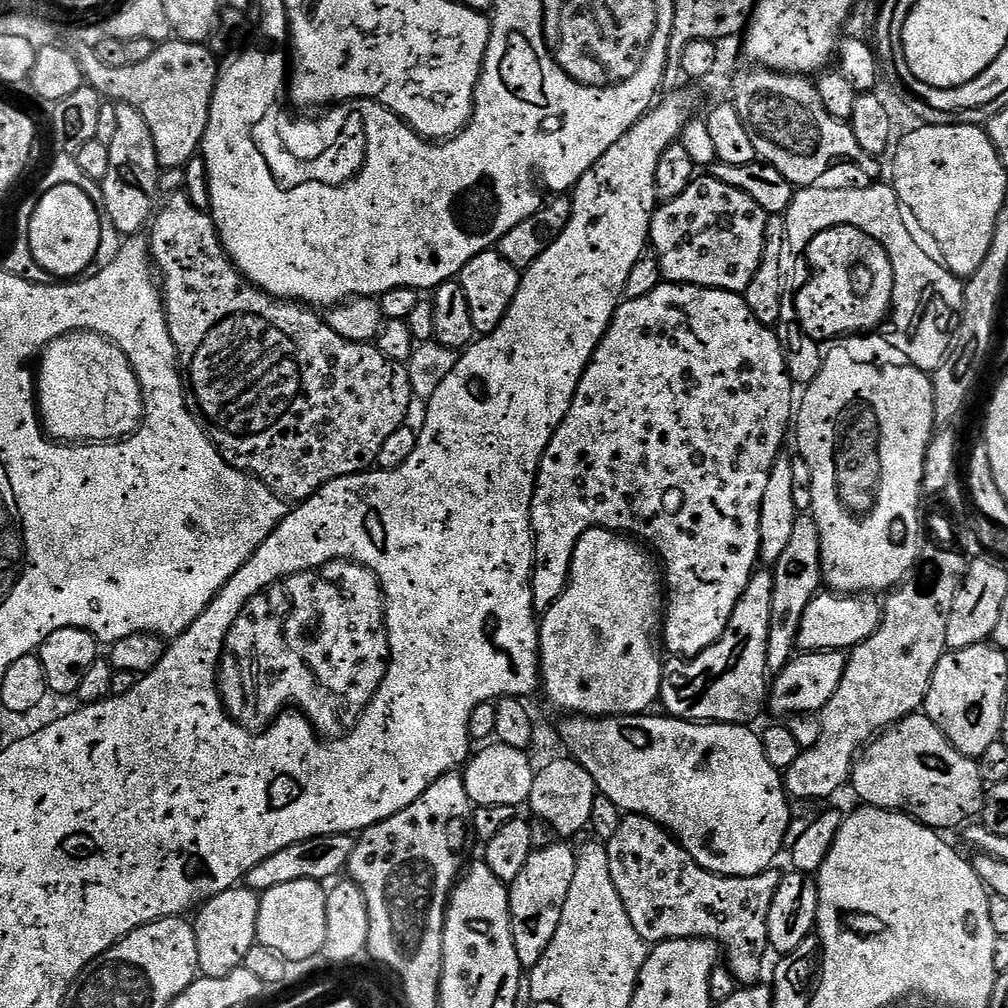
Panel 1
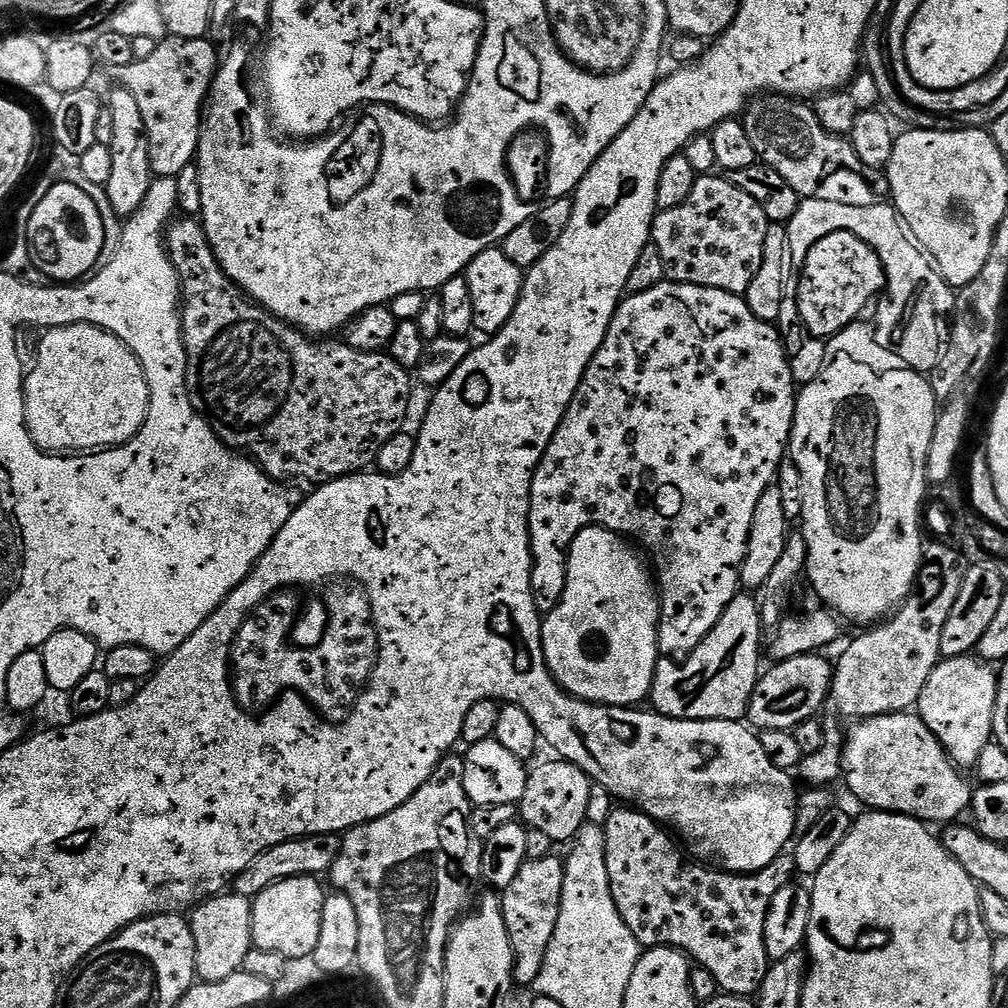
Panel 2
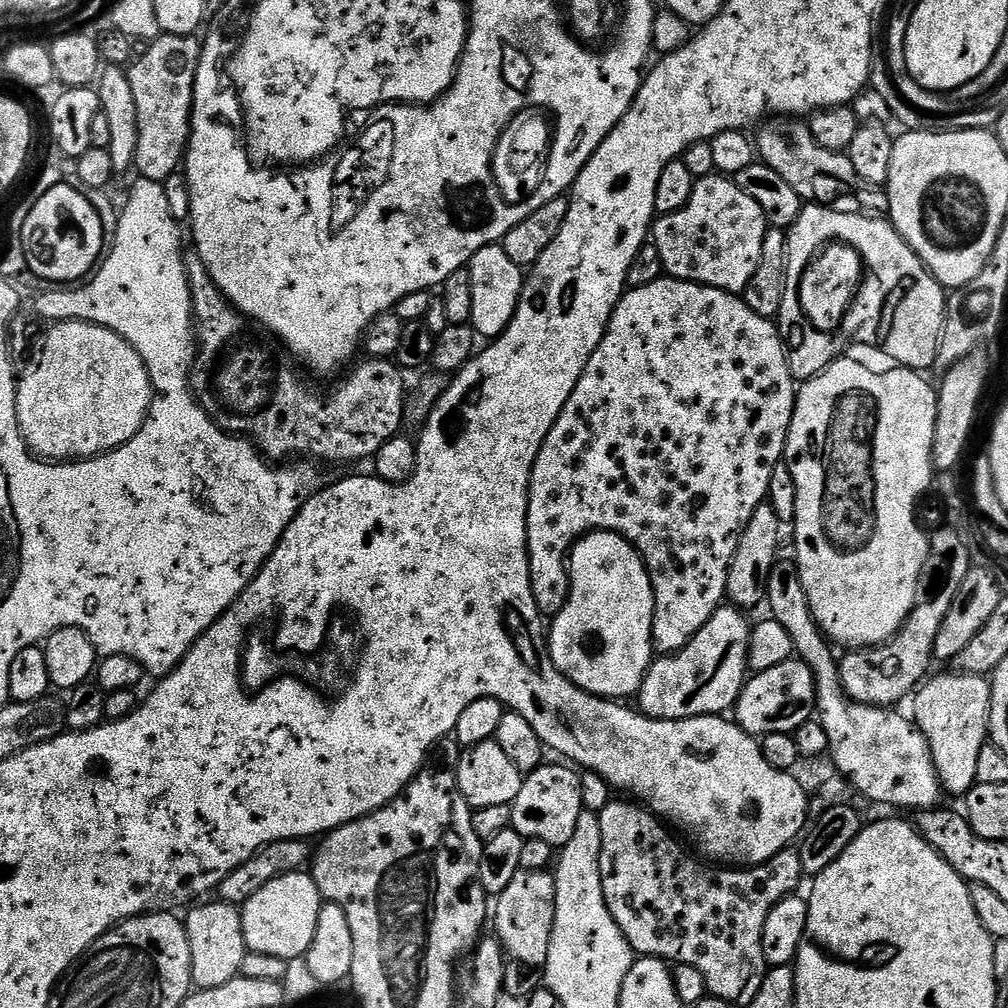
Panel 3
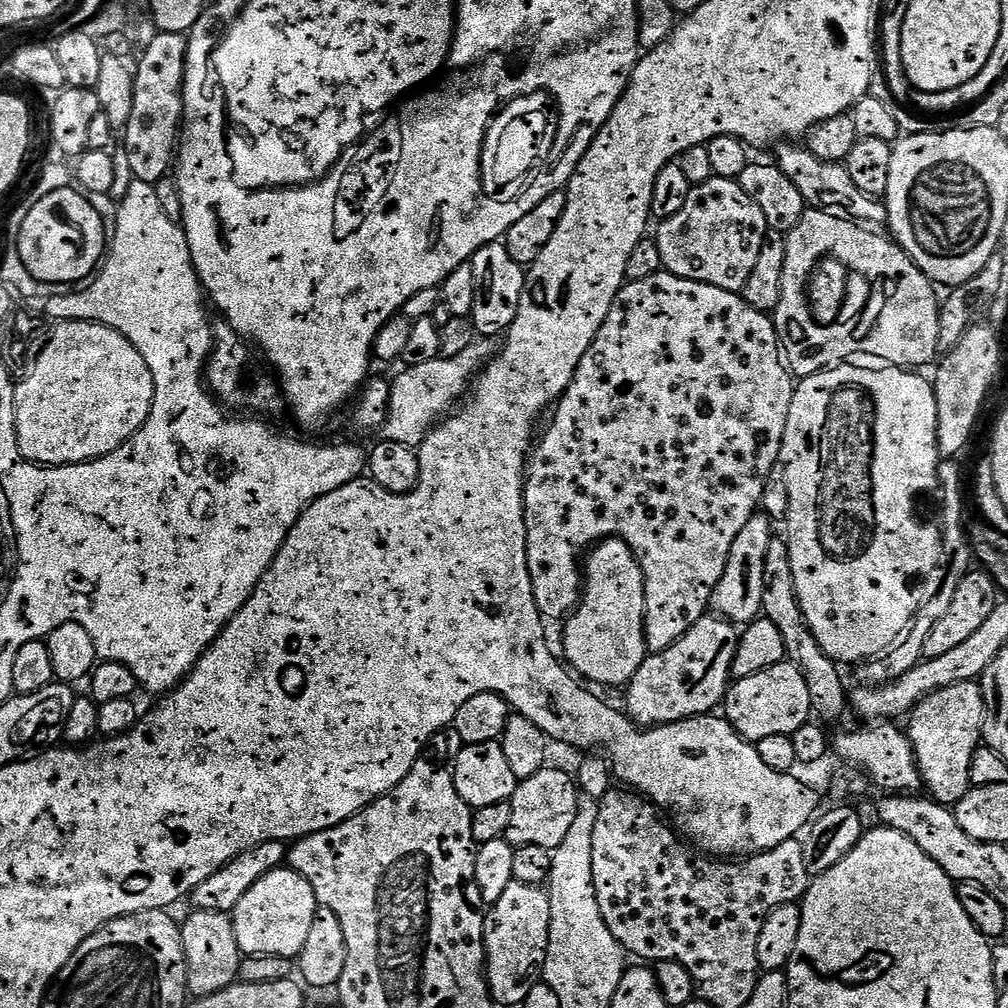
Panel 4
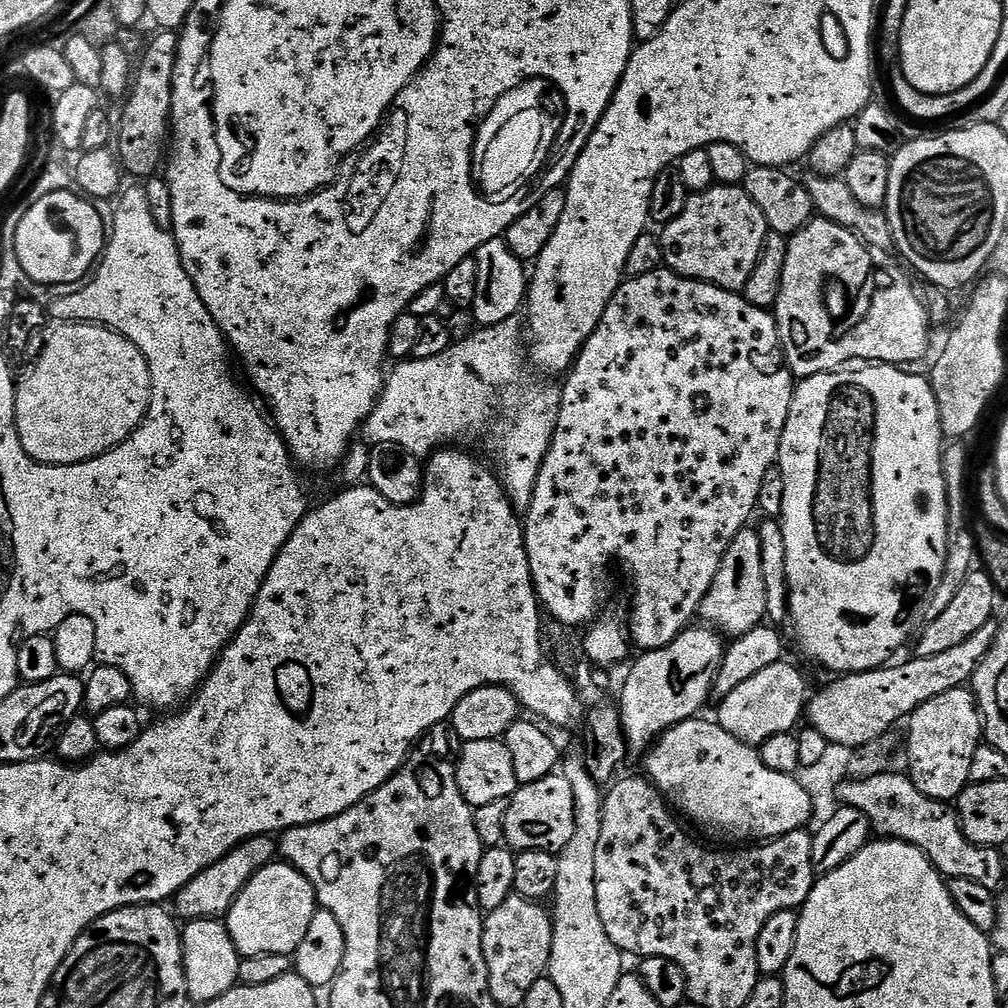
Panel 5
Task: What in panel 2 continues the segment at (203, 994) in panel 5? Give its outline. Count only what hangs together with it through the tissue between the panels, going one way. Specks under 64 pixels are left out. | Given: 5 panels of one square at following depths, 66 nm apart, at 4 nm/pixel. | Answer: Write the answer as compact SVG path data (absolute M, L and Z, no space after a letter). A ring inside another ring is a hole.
M221 894L205 899L195 905L196 913L190 916L192 933L194 934L194 950L196 951L196 975L203 983L222 982L222 978L230 978L230 974L241 971L246 962L246 954L254 947L252 942L252 900L239 894Z

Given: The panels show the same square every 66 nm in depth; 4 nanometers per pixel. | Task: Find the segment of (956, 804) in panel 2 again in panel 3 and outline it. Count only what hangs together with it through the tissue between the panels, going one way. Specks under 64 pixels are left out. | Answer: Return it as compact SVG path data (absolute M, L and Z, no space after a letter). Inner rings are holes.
M777 559L770 570L770 578L766 589L766 605L770 611L771 619L777 620L786 626L790 634L792 651L814 674L816 683L816 712L820 725L826 730L828 739L827 755L832 756L832 764L837 773L852 784L852 787L861 796L873 800L876 804L889 804L892 808L912 808L911 810L927 810L937 807L941 803L942 785L936 767L930 754L930 746L919 728L911 719L908 720L902 713L892 708L873 708L870 704L860 704L844 693L842 678L840 677L840 661L833 645L818 625L814 614L810 610L810 598L806 598L806 590L802 588L800 571L796 569L795 559Z

